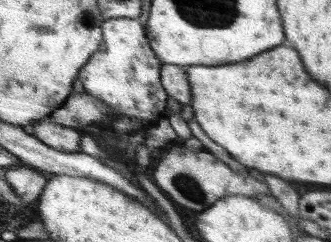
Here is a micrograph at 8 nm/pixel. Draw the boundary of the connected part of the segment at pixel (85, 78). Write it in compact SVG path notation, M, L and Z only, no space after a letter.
M115 17L103 23L104 44L80 73L86 93L105 101L119 116L156 123L167 113L167 92L160 80L161 64L137 18Z

